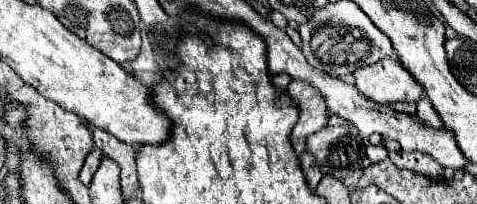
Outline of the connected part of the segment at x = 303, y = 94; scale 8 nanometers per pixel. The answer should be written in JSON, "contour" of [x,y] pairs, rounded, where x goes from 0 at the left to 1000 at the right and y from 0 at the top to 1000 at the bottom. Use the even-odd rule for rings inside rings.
{"contour":[[[610,392],[606,461],[618,480],[627,520],[627,598],[614,627],[610,696],[614,696],[618,745],[635,755],[644,667],[686,618],[690,549],[686,549],[681,471],[665,431],[656,431],[648,402]]]}

